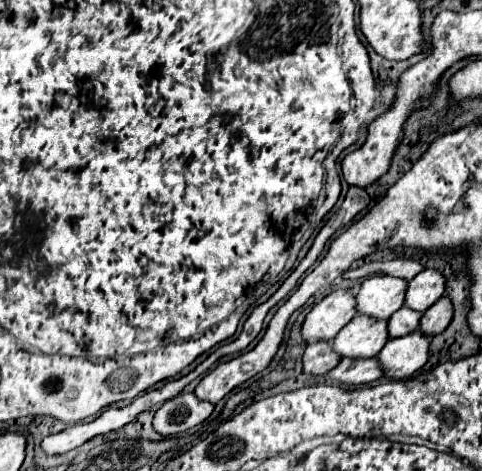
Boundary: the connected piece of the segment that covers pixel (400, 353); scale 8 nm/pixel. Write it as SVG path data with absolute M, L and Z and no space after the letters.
M421 331L389 339L377 355L385 369L385 379L407 379L421 369L429 357L429 343L431 337Z

